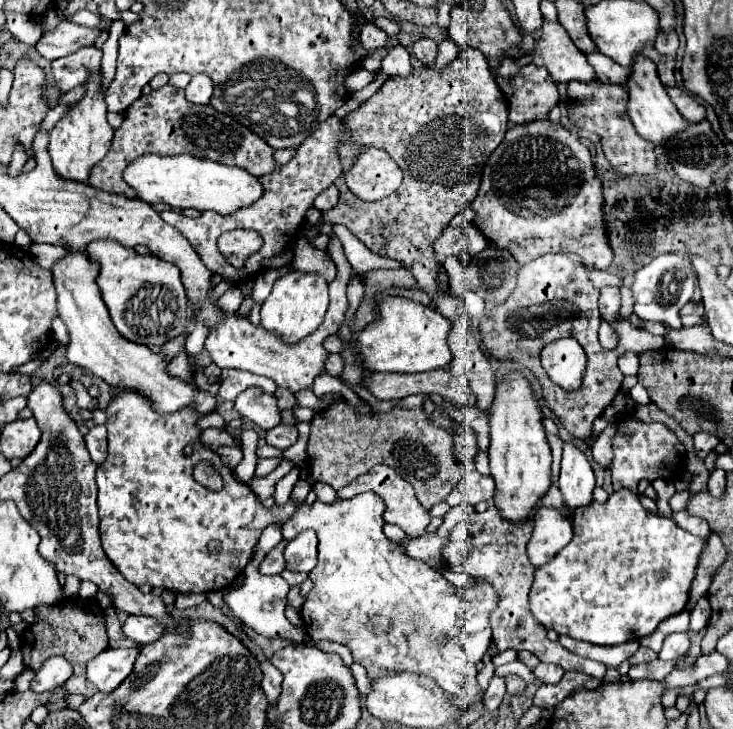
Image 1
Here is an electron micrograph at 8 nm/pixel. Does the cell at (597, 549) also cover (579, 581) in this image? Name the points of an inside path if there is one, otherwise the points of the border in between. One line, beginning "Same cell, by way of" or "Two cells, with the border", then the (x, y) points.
Same cell, by way of (596, 569)

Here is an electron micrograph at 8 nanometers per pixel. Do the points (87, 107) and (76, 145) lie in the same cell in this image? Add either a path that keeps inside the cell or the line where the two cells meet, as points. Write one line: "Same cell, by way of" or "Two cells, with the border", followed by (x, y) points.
Same cell, by way of (83, 127)

